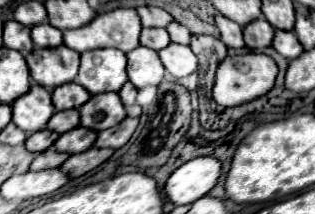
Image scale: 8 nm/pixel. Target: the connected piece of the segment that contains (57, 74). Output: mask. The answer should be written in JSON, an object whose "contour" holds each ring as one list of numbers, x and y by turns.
{"contour":[[61,45,55,49,33,49,27,55,33,81,41,87,59,87,71,83,79,69,79,53]]}

